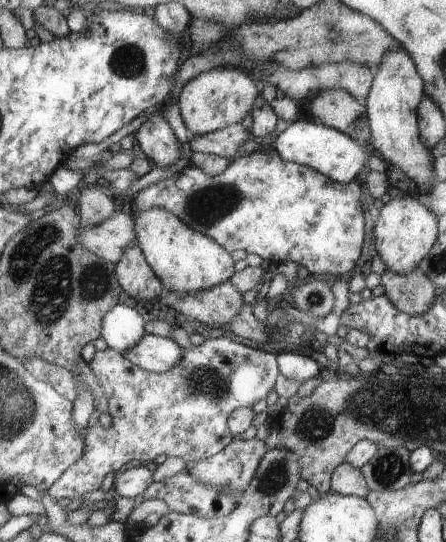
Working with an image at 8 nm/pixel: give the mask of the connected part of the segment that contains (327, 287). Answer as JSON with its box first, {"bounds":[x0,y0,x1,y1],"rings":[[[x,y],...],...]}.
{"bounds":[293,277,336,318],"rings":[[[317,277],[301,284],[293,293],[294,305],[299,310],[312,313],[316,318],[326,318],[336,307],[336,296],[332,281],[328,277]]]}

